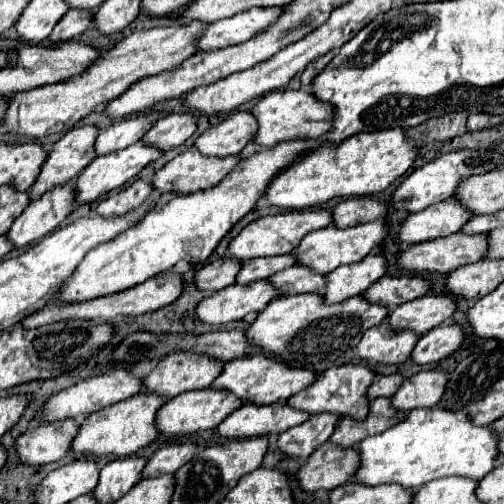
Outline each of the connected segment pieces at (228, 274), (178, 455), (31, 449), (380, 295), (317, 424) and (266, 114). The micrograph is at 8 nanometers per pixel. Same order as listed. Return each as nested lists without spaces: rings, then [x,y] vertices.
[[[225,256],[215,262],[205,264],[193,278],[195,288],[201,292],[217,292],[225,286],[233,284],[233,278],[237,276],[237,270],[241,268],[241,262]]]
[[[173,444],[157,450],[145,464],[141,476],[143,478],[155,478],[163,474],[173,474],[173,470],[181,468],[189,458],[193,458],[195,446],[193,444]]]
[[[59,420],[29,428],[15,440],[19,462],[25,466],[39,466],[59,460],[69,450],[69,440],[77,434],[75,420]]]
[[[383,276],[363,292],[363,298],[371,304],[395,308],[403,302],[425,296],[427,290],[429,282],[421,276]]]
[[[315,414],[307,422],[279,434],[277,446],[287,456],[307,458],[317,446],[329,440],[329,434],[333,432],[335,424],[337,424],[335,414]]]
[[[273,90],[273,92],[265,94],[251,108],[251,112],[257,116],[257,122],[259,122],[255,140],[265,148],[273,148],[281,142],[313,140],[313,138],[325,136],[333,128],[335,106],[329,106],[329,102],[319,100],[309,90]]]

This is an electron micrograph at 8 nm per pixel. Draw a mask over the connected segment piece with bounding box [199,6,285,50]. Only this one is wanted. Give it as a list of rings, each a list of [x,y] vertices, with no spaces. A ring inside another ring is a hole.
[[[253,8],[231,18],[223,18],[209,26],[209,30],[201,36],[199,48],[201,50],[219,50],[227,46],[237,46],[251,40],[255,34],[263,32],[265,28],[273,26],[283,16],[285,8]]]

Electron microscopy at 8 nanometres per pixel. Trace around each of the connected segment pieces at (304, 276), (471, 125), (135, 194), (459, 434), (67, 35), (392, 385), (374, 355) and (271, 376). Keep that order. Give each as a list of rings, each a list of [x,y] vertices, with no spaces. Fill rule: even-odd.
[[[291,266],[287,270],[281,270],[267,278],[267,282],[277,288],[283,296],[285,294],[305,294],[305,292],[317,292],[321,290],[323,276],[313,274],[311,270],[305,270],[305,266]]]
[[[469,114],[469,118],[467,118],[467,132],[475,132],[475,130],[483,130],[483,128],[497,126],[501,120],[503,120],[501,116],[489,116],[489,114]]]
[[[139,178],[133,184],[129,184],[125,190],[117,190],[111,196],[103,198],[97,206],[97,214],[101,214],[101,216],[127,214],[127,212],[139,208],[153,192],[155,192],[153,184]]]
[[[433,408],[411,410],[405,420],[397,422],[389,430],[377,436],[367,436],[357,446],[359,468],[355,470],[351,482],[363,486],[381,484],[401,484],[405,490],[417,490],[425,482],[447,476],[461,476],[479,480],[491,468],[497,456],[497,436],[489,428],[473,426],[467,414]]]
[[[69,10],[53,28],[53,32],[49,34],[47,42],[49,44],[61,44],[67,40],[73,40],[75,36],[83,34],[89,24],[91,24],[91,12],[83,12],[83,10]]]
[[[391,374],[391,376],[381,376],[373,382],[373,386],[367,388],[367,398],[369,400],[375,400],[379,396],[385,396],[385,398],[391,398],[395,392],[397,392],[397,386],[401,384],[401,376],[399,374]]]
[[[379,324],[365,332],[357,344],[357,356],[369,364],[401,364],[409,358],[413,344],[417,344],[417,334],[401,332],[393,334],[389,326]]]
[[[253,354],[253,356],[245,356],[245,358],[227,362],[223,366],[221,374],[213,380],[213,384],[209,388],[227,390],[227,392],[233,392],[243,402],[263,406],[263,404],[277,404],[277,402],[283,404],[285,398],[301,392],[309,382],[313,382],[313,378],[315,378],[315,372],[281,366],[281,362],[277,362],[277,360],[271,360],[263,354]]]

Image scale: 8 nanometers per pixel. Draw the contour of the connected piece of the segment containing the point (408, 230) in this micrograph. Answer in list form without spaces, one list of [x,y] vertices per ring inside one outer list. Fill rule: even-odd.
[[[449,198],[421,212],[409,214],[397,228],[397,240],[399,244],[417,244],[439,236],[449,236],[461,230],[463,222],[469,218],[471,214]]]

